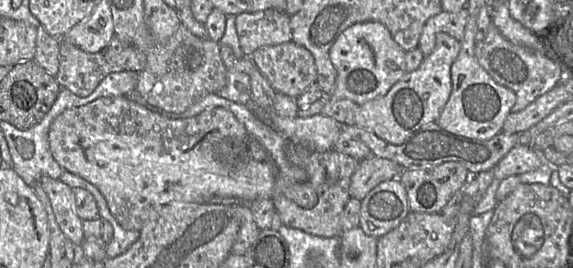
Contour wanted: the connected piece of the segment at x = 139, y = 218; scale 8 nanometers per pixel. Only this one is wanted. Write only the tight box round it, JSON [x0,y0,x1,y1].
[48,96,277,231]

